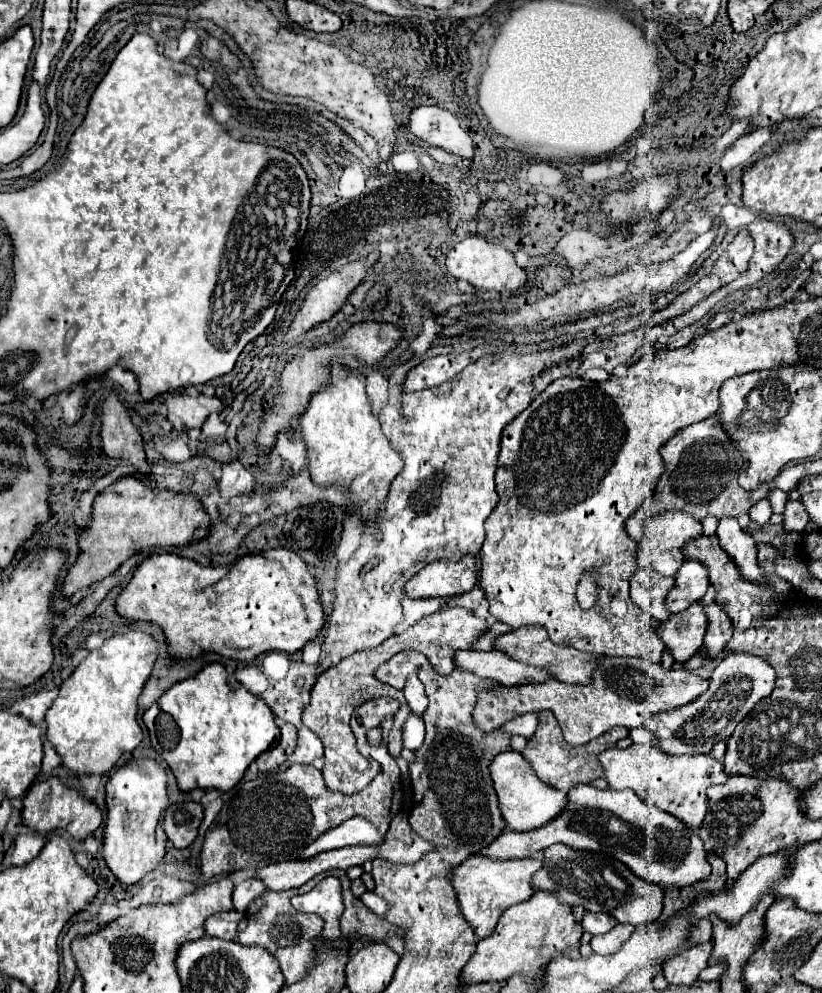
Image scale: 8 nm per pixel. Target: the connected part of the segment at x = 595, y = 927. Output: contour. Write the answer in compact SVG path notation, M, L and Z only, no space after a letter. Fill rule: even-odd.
M586 912L584 914L584 920L582 920L582 926L586 932L590 934L606 934L610 932L614 926L618 924L616 918L610 918L610 914L592 914L592 912Z

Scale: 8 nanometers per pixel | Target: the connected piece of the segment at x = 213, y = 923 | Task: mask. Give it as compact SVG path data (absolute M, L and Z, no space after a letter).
M230 910L230 912L220 912L214 914L206 920L206 934L222 940L234 940L238 934L238 922L244 918L244 912Z

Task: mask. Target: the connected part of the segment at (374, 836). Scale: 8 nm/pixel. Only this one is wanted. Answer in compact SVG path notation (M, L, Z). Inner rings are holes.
M350 818L344 824L340 824L338 828L328 830L326 834L322 834L316 842L312 842L300 856L300 860L310 858L314 854L320 852L328 852L328 850L336 850L336 848L344 848L344 846L356 846L356 844L378 844L382 842L382 834L364 818Z

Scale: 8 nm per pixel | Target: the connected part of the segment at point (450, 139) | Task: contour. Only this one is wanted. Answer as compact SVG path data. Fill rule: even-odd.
M420 106L410 114L410 132L430 146L438 146L460 158L472 158L472 138L458 124L456 116L438 106Z

